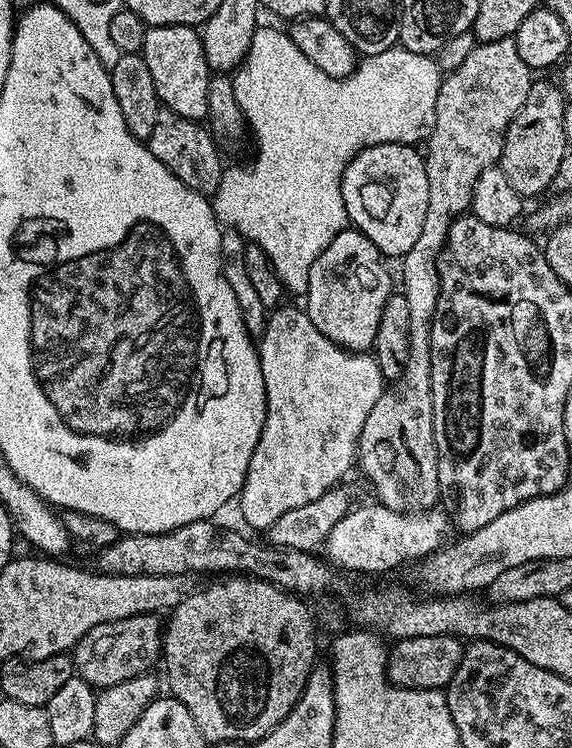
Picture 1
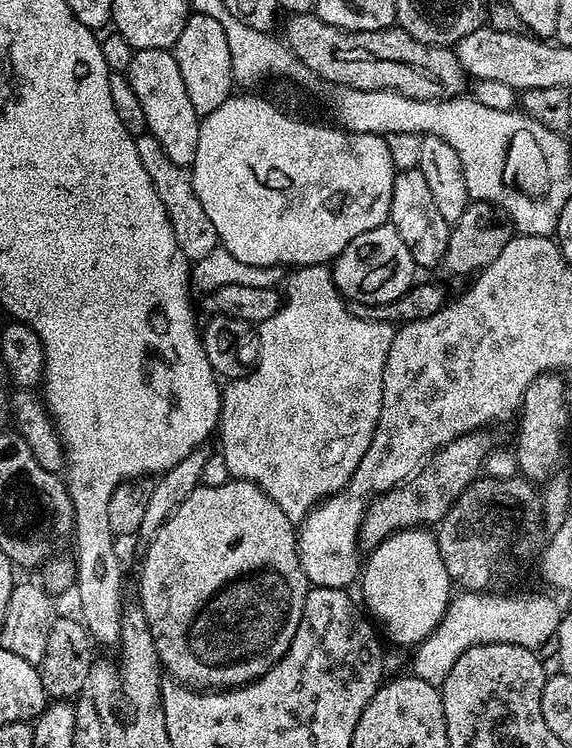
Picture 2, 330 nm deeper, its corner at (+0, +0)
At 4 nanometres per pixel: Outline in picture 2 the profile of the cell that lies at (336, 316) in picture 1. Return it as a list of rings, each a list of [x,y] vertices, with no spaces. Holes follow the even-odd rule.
[[[390,222],[354,237],[336,256],[331,270],[336,289],[345,301],[373,306],[395,304],[413,287],[418,275],[417,266],[410,258],[410,250],[406,250],[406,242],[402,242],[398,230],[394,230]]]

